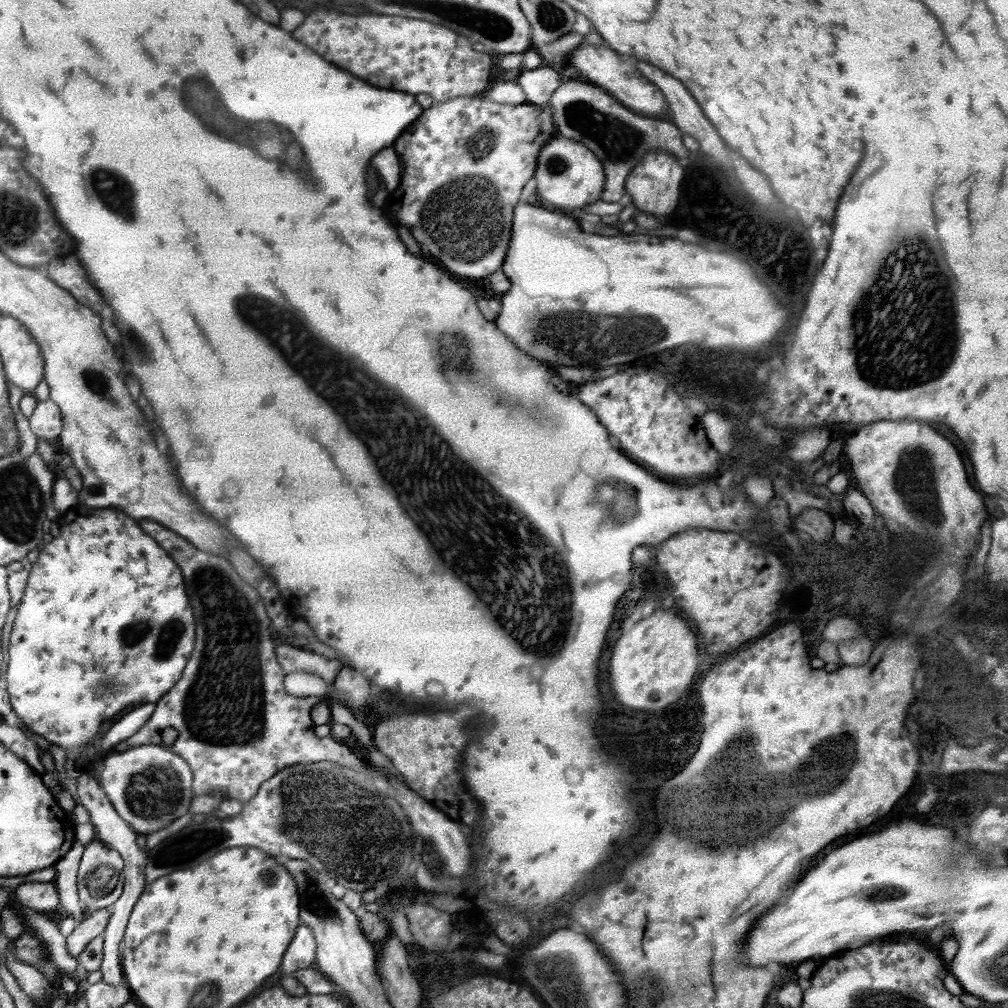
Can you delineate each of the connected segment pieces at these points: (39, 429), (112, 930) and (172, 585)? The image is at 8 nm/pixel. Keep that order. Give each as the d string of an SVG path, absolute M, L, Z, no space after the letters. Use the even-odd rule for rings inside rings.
M52 400L37 401L34 412L28 417L30 430L37 438L50 440L57 438L62 431L62 415L59 406Z
M82 774L77 778L78 800L84 808L89 810L90 822L94 823L96 831L96 839L101 840L105 845L116 850L123 858L125 876L123 893L120 898L110 907L111 915L103 932L103 960L101 962L100 972L102 972L102 980L106 984L120 984L124 982L124 975L121 965L120 942L125 935L125 928L132 913L132 908L145 887L145 866L147 863L147 851L138 847L136 843L136 834L130 825L116 812L112 806L111 800L105 795L104 790L100 786L98 778Z
M75 506L70 508L59 518L60 536L54 537L48 543L43 543L40 548L39 557L32 564L24 595L18 604L10 633L10 660L6 674L13 710L12 717L21 721L34 734L46 738L49 744L61 746L67 754L85 752L88 746L94 744L96 736L103 732L106 724L102 722L119 717L124 713L122 710L128 708L130 704L158 703L158 700L180 680L182 670L188 662L188 656L194 650L194 630L196 629L194 611L185 589L180 567L151 536L140 528L138 521L115 508L84 508L84 512L80 512Z

